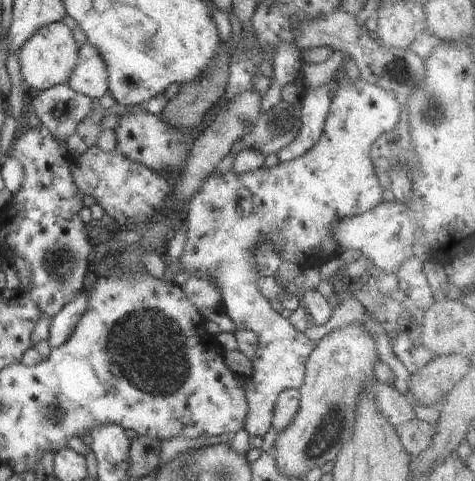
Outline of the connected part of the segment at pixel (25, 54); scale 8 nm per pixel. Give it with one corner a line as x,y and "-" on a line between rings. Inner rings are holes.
63,21
53,22
38,29
18,51
25,86
33,93
38,93
50,87
65,84
77,65
78,50
72,29

